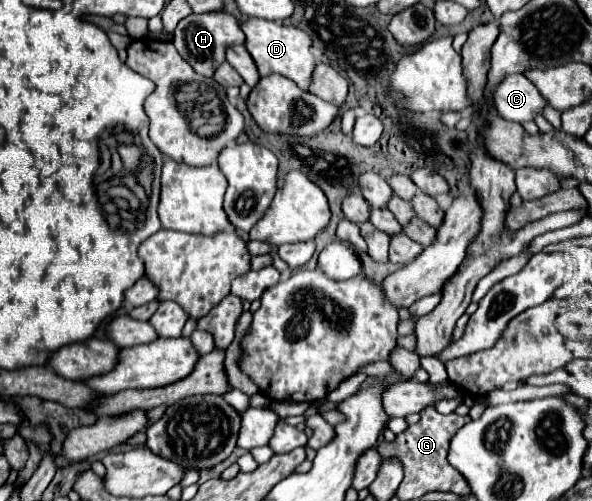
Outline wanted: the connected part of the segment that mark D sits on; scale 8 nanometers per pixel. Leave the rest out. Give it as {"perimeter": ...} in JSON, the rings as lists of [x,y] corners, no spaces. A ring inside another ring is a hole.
{"perimeter":[[[249,18],[247,22],[243,22],[241,30],[245,32],[247,38],[245,46],[253,56],[261,76],[281,74],[293,80],[301,90],[309,90],[309,82],[315,70],[315,56],[311,54],[311,38],[303,30],[271,20],[257,20],[257,18]]]}

